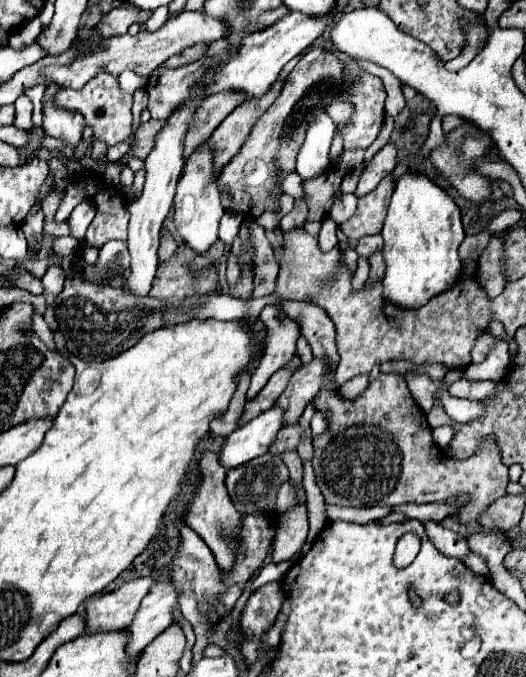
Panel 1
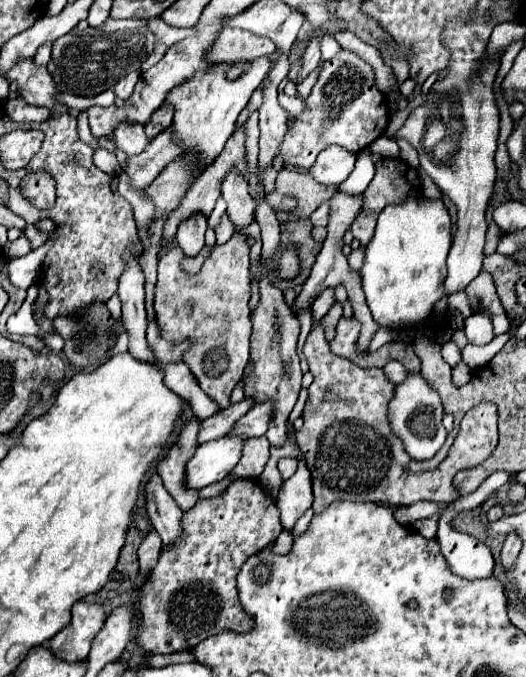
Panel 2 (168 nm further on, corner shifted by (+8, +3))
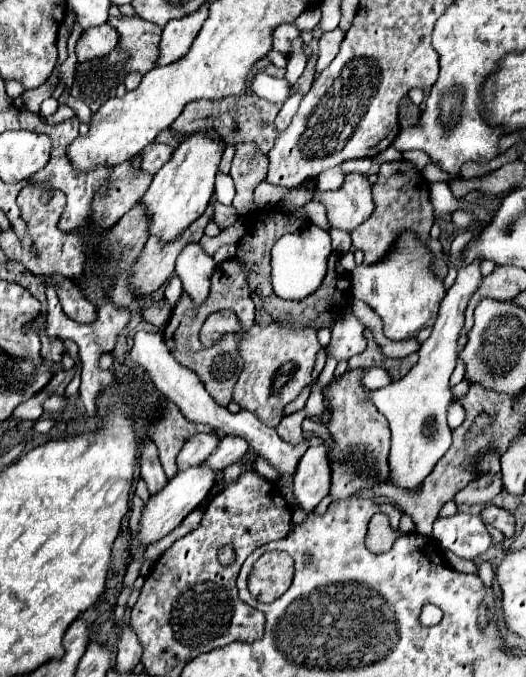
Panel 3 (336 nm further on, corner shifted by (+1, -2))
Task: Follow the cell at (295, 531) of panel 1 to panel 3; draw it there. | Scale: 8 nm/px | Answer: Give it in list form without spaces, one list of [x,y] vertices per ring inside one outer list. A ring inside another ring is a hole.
[[[325,444],[311,446],[303,454],[297,466],[297,472],[293,476],[293,482],[295,482],[293,498],[295,498],[295,504],[305,512],[313,512],[315,506],[329,494],[331,478],[329,478],[327,452],[329,450],[325,450]]]

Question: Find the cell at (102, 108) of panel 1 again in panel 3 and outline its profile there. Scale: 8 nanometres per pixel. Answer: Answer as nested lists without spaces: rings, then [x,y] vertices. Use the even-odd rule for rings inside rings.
[[[151,142],[145,150],[143,150],[143,170],[151,176],[157,174],[157,170],[161,170],[161,166],[165,162],[169,162],[169,154],[173,154],[173,148],[165,146],[165,144],[155,144]]]

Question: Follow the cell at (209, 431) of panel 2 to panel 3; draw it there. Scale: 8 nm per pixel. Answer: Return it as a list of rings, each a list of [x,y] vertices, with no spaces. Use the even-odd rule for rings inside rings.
[[[205,432],[203,434],[195,434],[193,438],[189,438],[189,442],[185,442],[181,452],[177,454],[179,472],[205,462],[205,458],[215,450],[217,442],[219,442],[217,434],[205,434]]]

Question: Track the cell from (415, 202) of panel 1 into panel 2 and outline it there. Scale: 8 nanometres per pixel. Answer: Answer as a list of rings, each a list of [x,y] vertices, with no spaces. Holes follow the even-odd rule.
[[[410,197],[398,205],[386,205],[378,217],[376,233],[366,245],[366,261],[360,269],[362,289],[372,317],[382,327],[406,327],[428,317],[434,303],[444,297],[446,257],[452,245],[452,219],[440,199]]]

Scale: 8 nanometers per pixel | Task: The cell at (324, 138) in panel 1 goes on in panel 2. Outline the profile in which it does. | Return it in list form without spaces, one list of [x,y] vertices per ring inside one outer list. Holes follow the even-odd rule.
[[[280,95],[278,97],[278,101],[280,101],[280,105],[286,109],[286,111],[290,111],[292,113],[292,117],[300,117],[304,111],[306,111],[306,103],[302,101],[302,99],[298,99],[298,97],[288,97],[288,95]]]

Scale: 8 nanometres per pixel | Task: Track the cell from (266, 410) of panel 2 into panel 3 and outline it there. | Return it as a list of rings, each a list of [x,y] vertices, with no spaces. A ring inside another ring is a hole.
[[[225,436],[219,440],[213,454],[205,460],[211,470],[225,470],[225,466],[237,462],[247,452],[247,442],[237,436]]]

